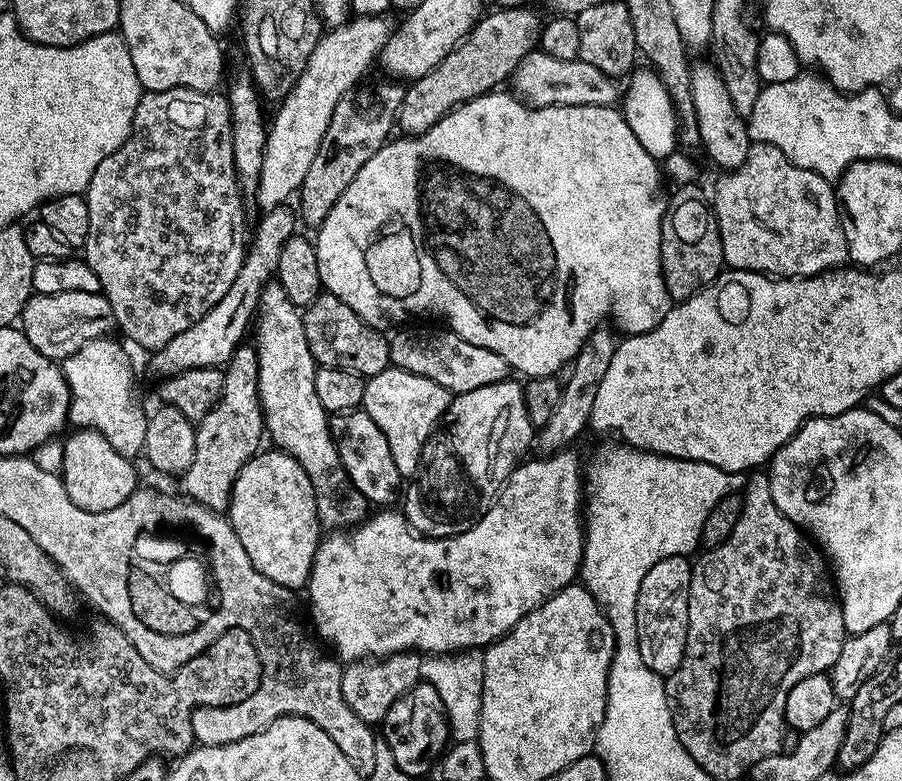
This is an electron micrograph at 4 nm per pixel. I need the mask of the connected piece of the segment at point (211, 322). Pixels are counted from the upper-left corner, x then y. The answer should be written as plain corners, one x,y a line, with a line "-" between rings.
283,204
265,211
254,232
254,238
249,241
248,251
245,253
242,262
242,270
238,270
238,278
234,278
234,286
226,290
222,302
214,306
190,330
182,330
166,342
166,346
155,349
151,353
152,368
160,375
160,378
176,376
179,372
194,370
195,368
220,368
227,365
230,357
240,347
244,336
249,335
250,325
253,323
256,306
260,301
260,291
267,285
274,276
280,252
287,240
295,235
298,220
295,211
290,206

